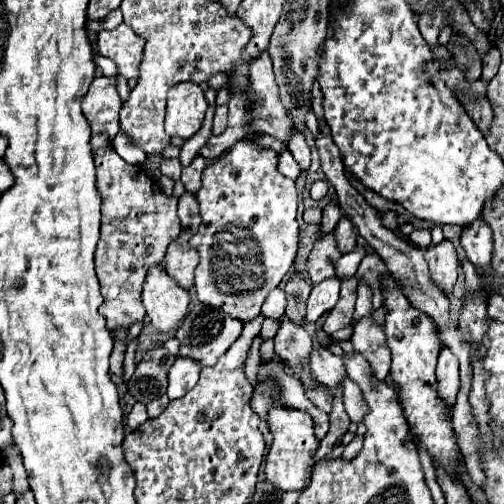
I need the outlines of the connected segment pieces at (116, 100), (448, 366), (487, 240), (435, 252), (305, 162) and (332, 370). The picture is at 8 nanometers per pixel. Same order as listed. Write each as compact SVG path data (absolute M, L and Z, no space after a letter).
M96 77L82 101L82 111L90 121L92 133L108 133L110 139L120 131L120 107L122 99L116 91L116 77Z
M450 349L440 351L436 377L438 377L438 395L450 407L450 413L452 413L452 407L456 403L456 395L460 389L460 377L458 377L458 359L452 355Z
M480 215L480 219L476 219L476 223L472 223L472 227L462 229L460 245L464 247L468 259L476 267L490 265L490 261L492 261L492 229L486 225L482 215Z
M442 241L436 247L424 249L424 259L430 267L430 279L450 297L458 277L458 257L452 241Z
M294 133L292 135L292 139L290 139L290 145L288 145L288 149L290 149L290 153L294 155L294 159L298 161L298 165L300 165L300 169L302 171L308 171L310 169L310 147L306 145L306 139L304 139L304 135L302 133Z
M314 349L310 355L310 367L312 367L312 379L320 381L320 385L326 385L330 389L336 389L346 375L346 367L342 357L336 357L328 349Z

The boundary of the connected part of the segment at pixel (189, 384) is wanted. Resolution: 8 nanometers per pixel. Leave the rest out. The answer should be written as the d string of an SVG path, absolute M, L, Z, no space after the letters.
M176 359L176 363L168 371L168 397L180 399L182 395L186 395L198 381L200 369L202 367L192 359Z

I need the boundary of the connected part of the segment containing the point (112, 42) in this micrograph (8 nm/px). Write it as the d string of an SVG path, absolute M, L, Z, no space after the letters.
M126 23L112 31L100 31L96 49L100 55L110 57L118 65L120 75L124 75L126 79L138 77L138 67L144 53L144 39L136 35Z

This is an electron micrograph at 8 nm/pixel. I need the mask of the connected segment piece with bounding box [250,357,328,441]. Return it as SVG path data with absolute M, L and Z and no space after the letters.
M274 357L270 363L262 363L258 379L260 383L254 389L250 405L262 421L266 421L266 411L272 405L288 405L294 409L304 409L314 419L316 439L320 441L324 439L324 435L328 433L328 413L320 411L310 403L310 399L304 393L304 385L286 369L282 361Z

